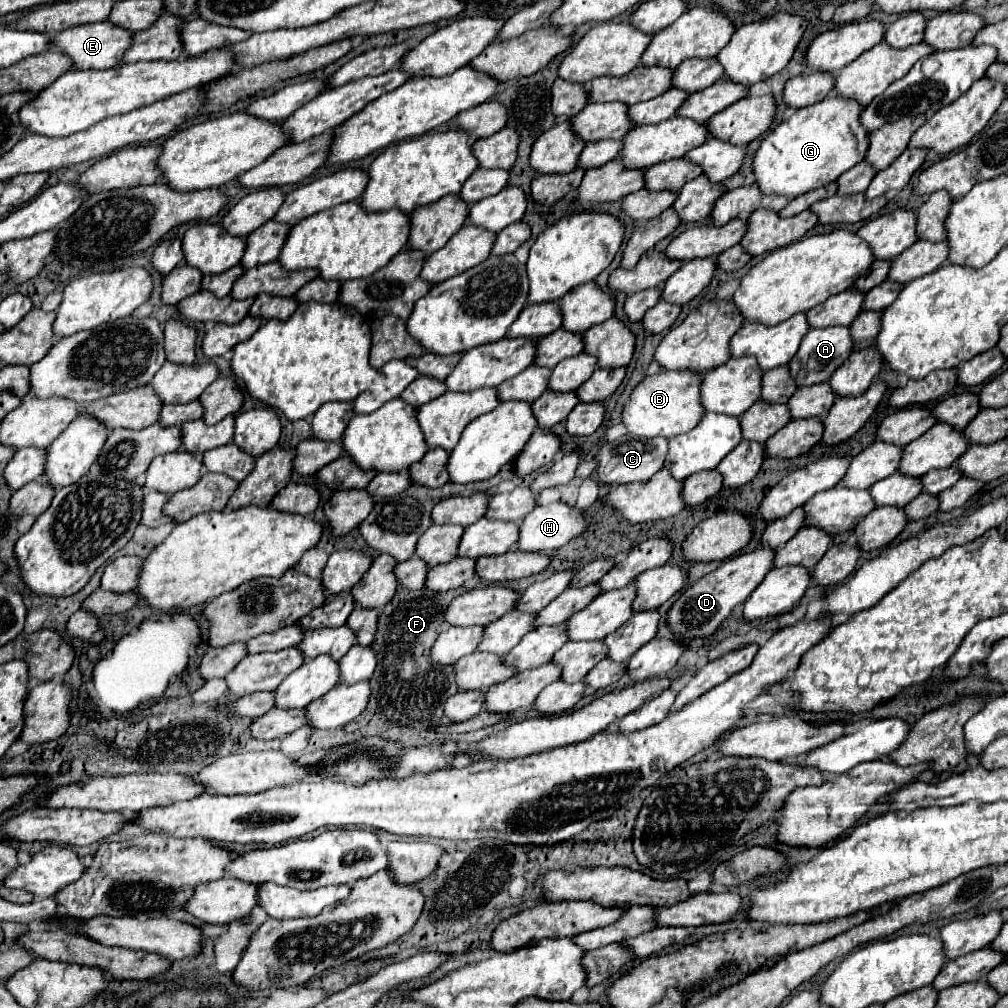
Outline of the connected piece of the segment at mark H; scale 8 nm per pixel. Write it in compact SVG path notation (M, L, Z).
M552 503L546 507L534 507L520 523L518 551L550 553L566 545L572 537L578 537L588 523L582 519L580 509L566 503Z

